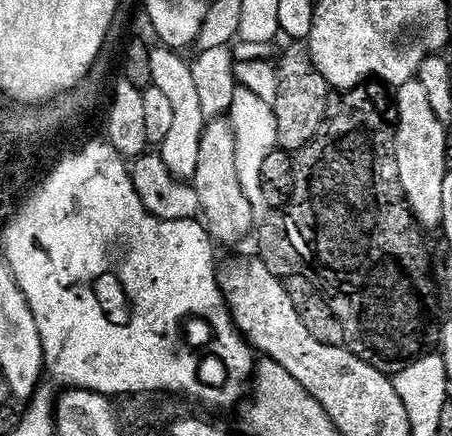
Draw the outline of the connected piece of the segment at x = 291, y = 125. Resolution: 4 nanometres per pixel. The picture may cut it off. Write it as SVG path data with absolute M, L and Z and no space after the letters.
M293 42L290 48L276 61L279 78L279 94L272 104L277 119L277 142L284 151L296 154L317 137L321 124L329 109L331 89L327 78L319 74L311 58L308 47L301 42Z

